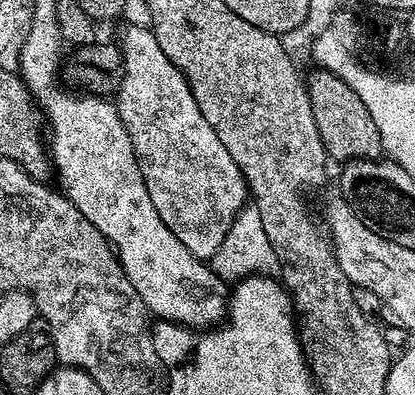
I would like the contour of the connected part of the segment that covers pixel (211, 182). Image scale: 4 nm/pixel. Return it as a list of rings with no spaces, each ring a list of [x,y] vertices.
[[[146,24],[128,27],[122,34],[120,49],[124,60],[124,80],[116,95],[116,105],[124,128],[128,128],[148,196],[152,196],[152,204],[156,204],[160,220],[168,224],[172,236],[176,236],[176,240],[180,240],[180,244],[184,244],[192,256],[203,260],[213,259],[220,244],[224,244],[224,236],[228,236],[228,228],[232,228],[232,220],[236,220],[242,207],[247,205],[246,178],[236,160],[228,156],[228,148],[220,144],[220,136],[216,136],[212,124],[204,120],[204,112],[200,112],[186,77],[164,54],[164,48],[160,48],[153,29]]]

